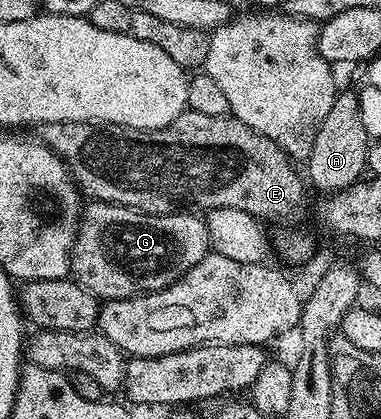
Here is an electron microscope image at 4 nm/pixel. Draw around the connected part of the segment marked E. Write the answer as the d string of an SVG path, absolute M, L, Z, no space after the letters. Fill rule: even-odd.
M187 109L172 121L172 125L155 131L111 127L99 122L44 123L40 131L41 142L61 157L75 183L94 201L133 207L145 215L172 215L179 209L197 209L202 213L212 209L240 209L259 221L292 219L306 205L307 184L304 179L302 184L290 156L276 141L230 115L207 117L204 113Z

